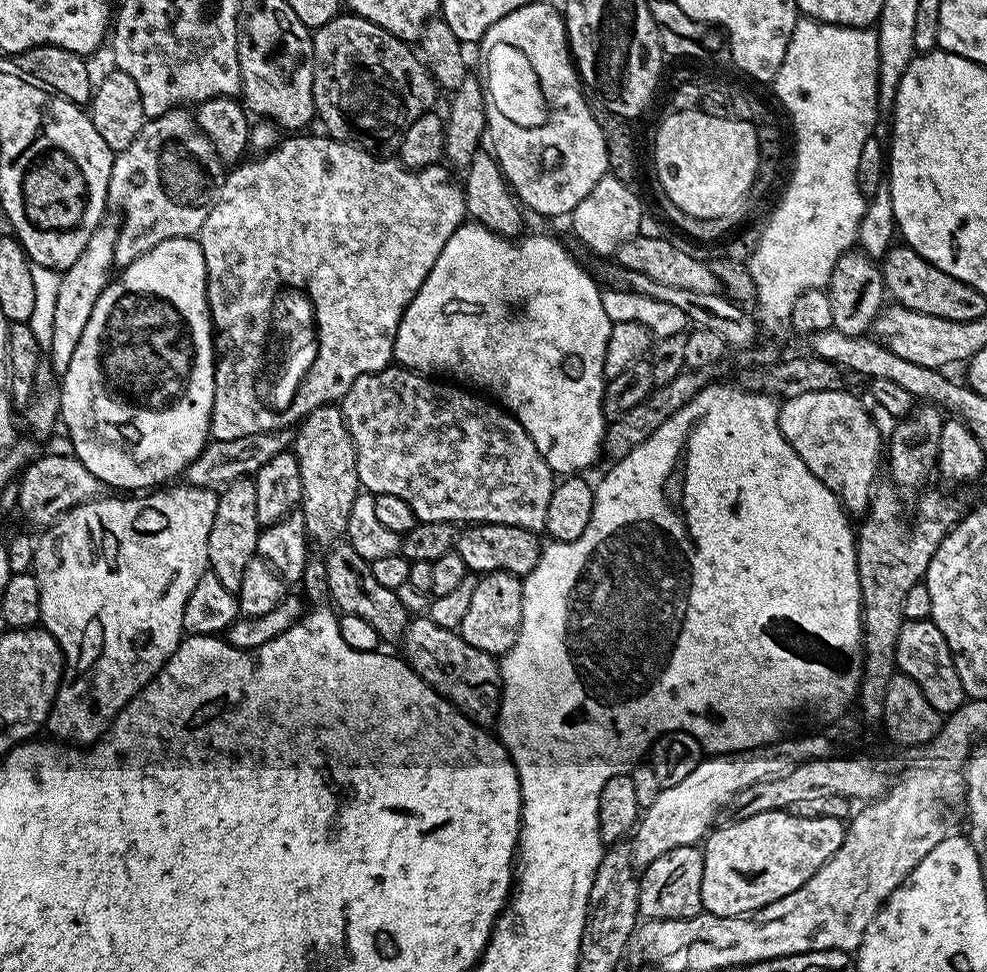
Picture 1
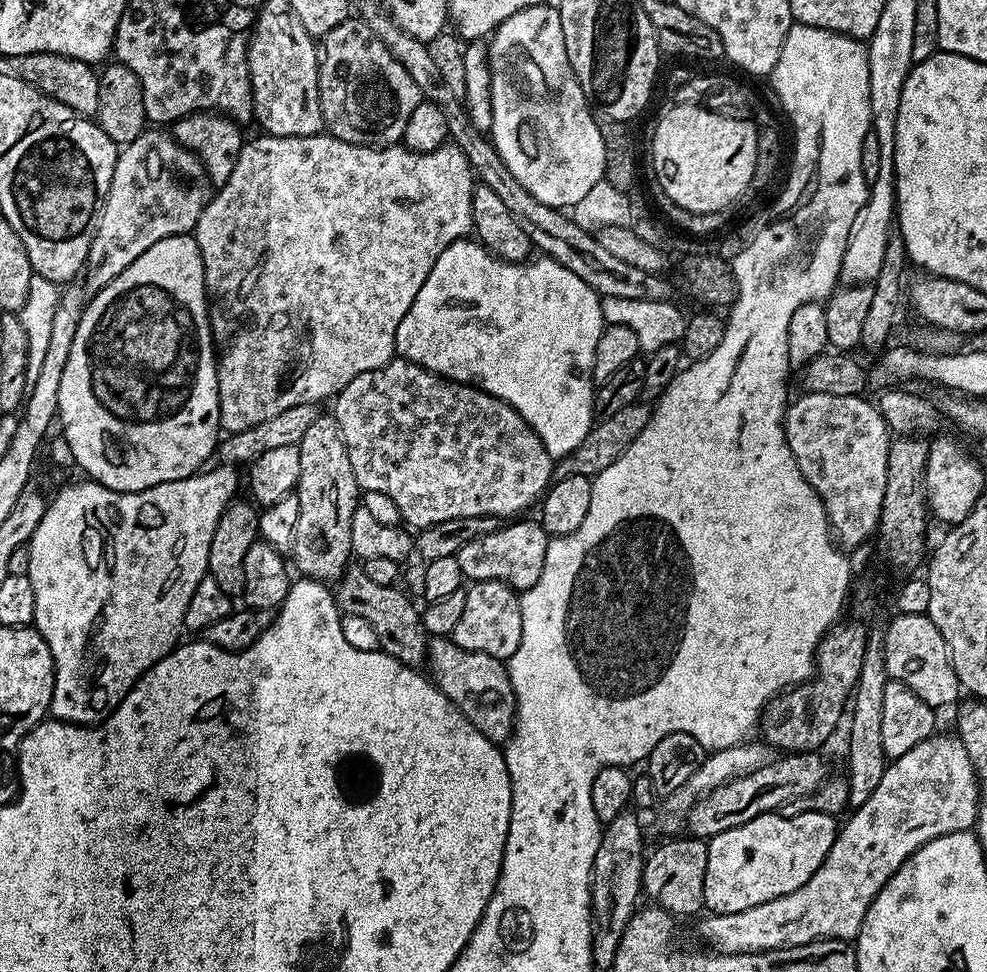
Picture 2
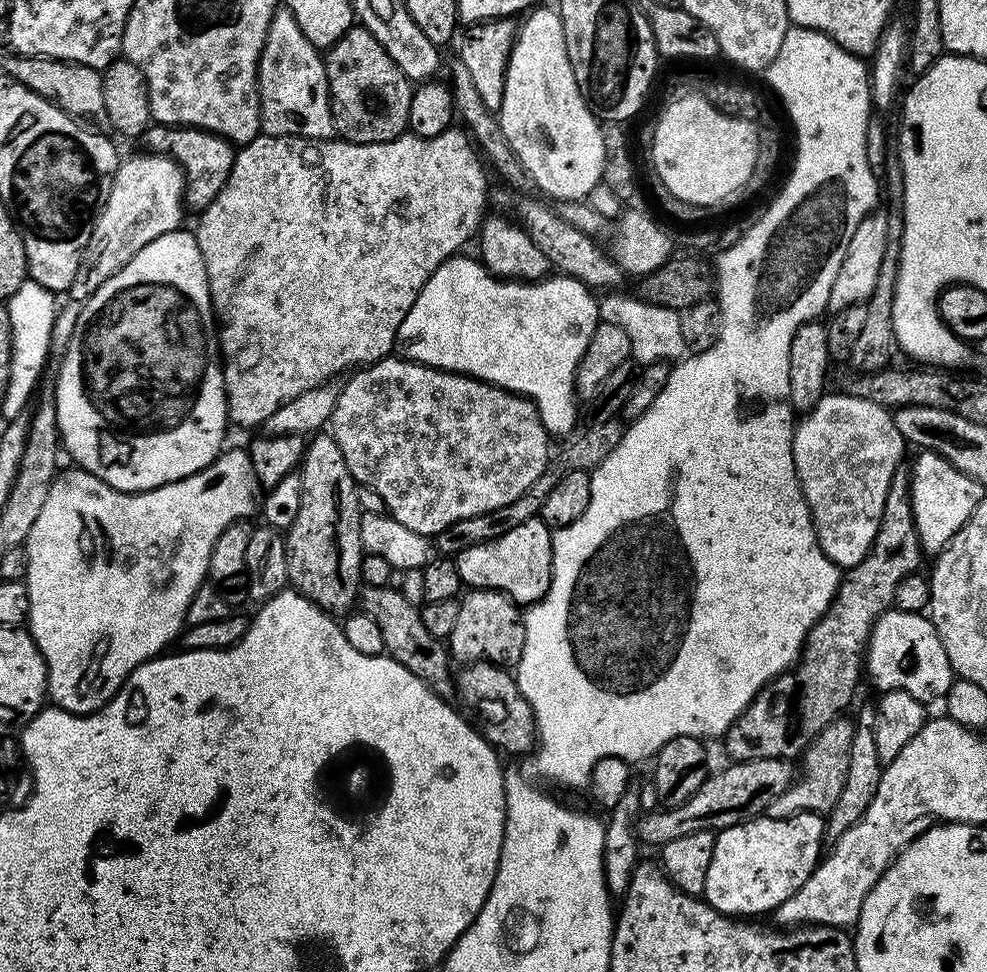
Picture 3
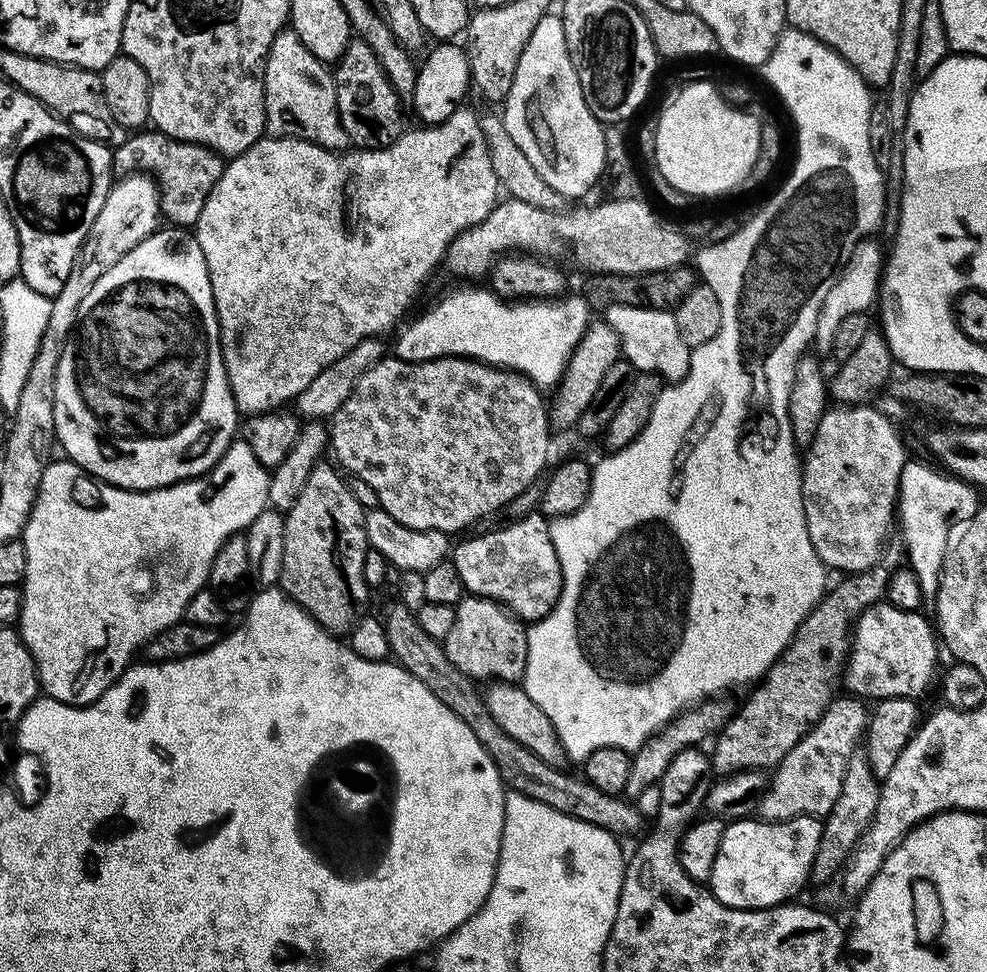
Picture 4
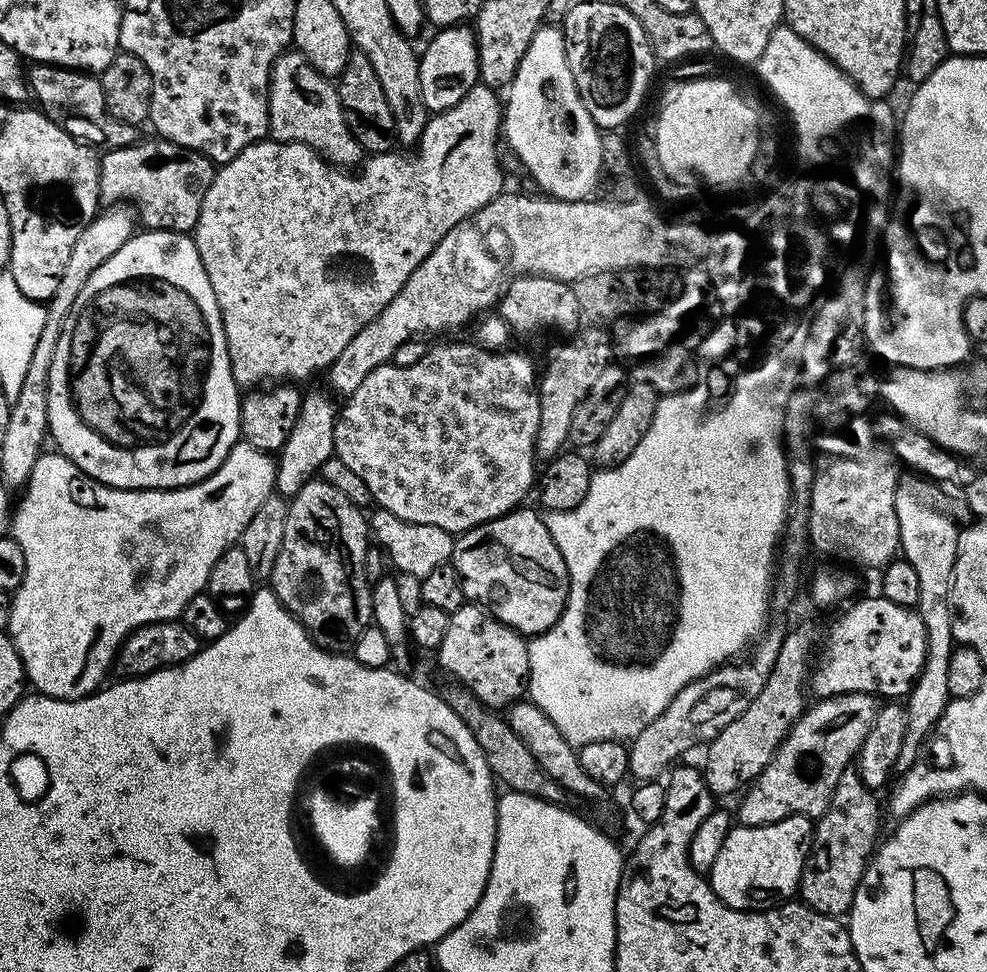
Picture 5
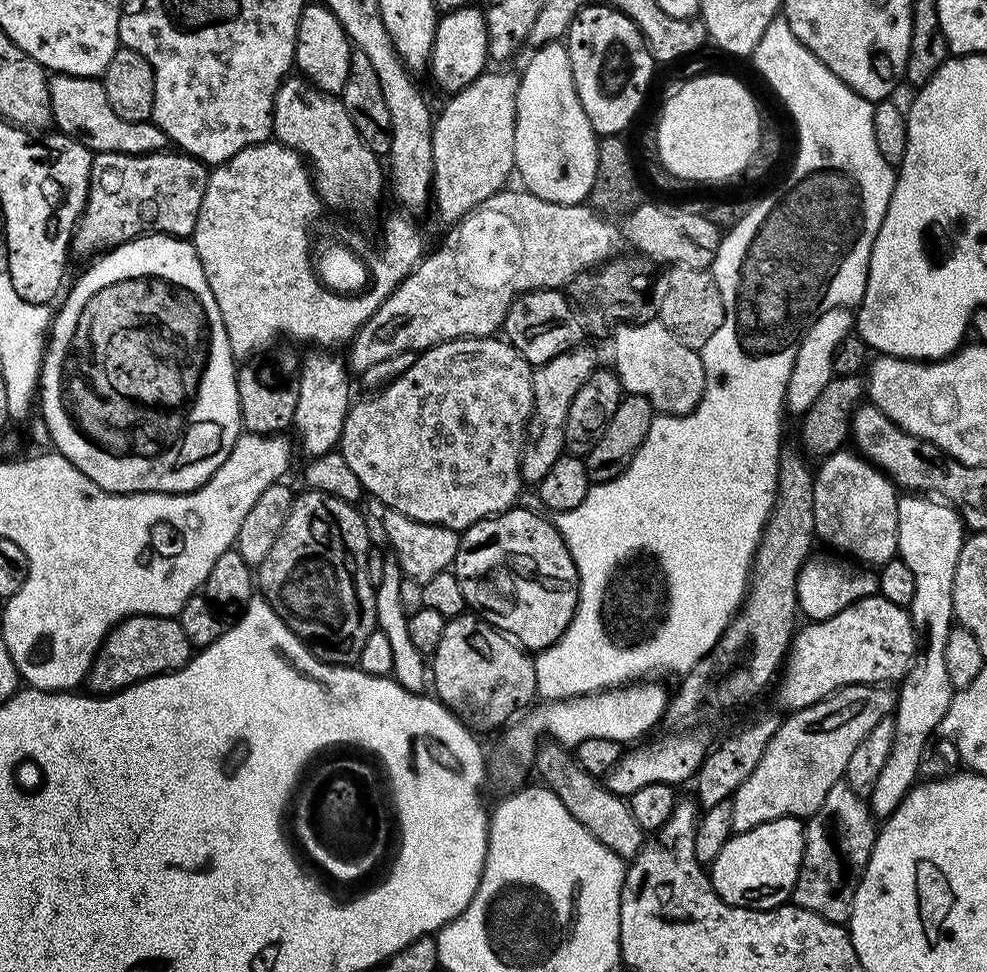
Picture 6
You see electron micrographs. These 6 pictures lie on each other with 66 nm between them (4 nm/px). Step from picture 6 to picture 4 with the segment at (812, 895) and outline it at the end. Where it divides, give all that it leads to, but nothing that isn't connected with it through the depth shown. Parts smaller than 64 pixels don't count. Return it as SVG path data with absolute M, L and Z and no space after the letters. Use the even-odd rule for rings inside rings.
M857 750L850 754L850 762L846 762L846 774L842 778L842 790L838 794L838 802L823 817L820 830L820 841L816 857L812 863L813 881L824 884L828 879L835 877L848 861L848 856L856 849L856 843L862 838L862 834L872 821L872 816L878 806L881 781L870 770L868 755L863 750Z

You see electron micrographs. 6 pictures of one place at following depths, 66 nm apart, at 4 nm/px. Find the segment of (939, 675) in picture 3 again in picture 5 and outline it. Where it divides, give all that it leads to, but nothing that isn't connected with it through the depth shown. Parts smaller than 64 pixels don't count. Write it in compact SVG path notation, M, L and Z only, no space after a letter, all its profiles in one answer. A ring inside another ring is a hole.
M873 594L858 601L845 616L838 617L826 632L810 672L810 688L820 698L841 696L843 692L904 698L923 670L925 658L926 630L920 613L894 606L885 596Z

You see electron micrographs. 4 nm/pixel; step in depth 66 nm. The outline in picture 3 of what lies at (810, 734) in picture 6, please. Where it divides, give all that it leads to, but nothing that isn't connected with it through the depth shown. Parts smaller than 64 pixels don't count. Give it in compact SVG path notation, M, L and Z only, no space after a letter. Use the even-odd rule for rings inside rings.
M844 719L831 720L804 751L804 765L799 765L798 778L792 781L792 785L766 811L773 820L785 820L799 812L827 814L834 802L838 802L838 794L842 794L842 786L846 786L846 770L850 766L850 738L854 727L853 721Z

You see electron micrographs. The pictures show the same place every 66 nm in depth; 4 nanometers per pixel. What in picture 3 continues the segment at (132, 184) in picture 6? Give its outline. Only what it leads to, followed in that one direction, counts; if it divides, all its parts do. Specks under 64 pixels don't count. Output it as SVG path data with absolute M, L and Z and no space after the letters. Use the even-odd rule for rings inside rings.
M151 123L142 137L143 147L150 152L168 156L184 170L184 203L193 213L199 214L218 198L222 186L230 178L230 170L236 161L237 149L218 134L201 128L181 128L174 124Z

